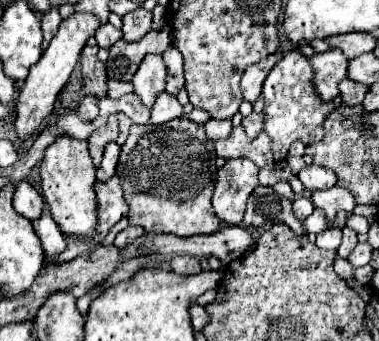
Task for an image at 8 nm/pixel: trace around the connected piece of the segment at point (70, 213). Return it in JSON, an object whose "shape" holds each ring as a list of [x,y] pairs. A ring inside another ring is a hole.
{"shape":[[[67,135],[57,137],[53,145],[47,147],[41,161],[41,191],[55,223],[65,235],[77,239],[91,239],[97,233],[97,197],[95,197],[95,165],[89,157],[87,141],[77,141]]]}

